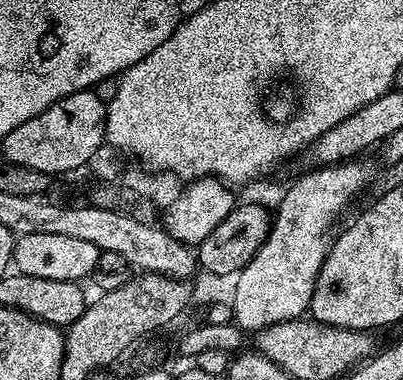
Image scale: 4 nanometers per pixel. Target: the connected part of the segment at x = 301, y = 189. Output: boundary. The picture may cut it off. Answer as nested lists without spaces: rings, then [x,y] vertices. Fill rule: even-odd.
[[[348,160],[333,166],[319,166],[312,174],[307,174],[292,184],[291,191],[279,202],[279,211],[274,211],[273,225],[265,244],[261,244],[253,260],[249,260],[249,264],[245,264],[245,268],[234,279],[234,325],[244,332],[258,332],[264,326],[301,318],[310,311],[313,288],[317,284],[321,264],[331,250],[335,221],[346,212],[351,198],[357,197],[362,190],[364,193],[370,187],[372,175],[372,168],[367,167],[363,160]]]

